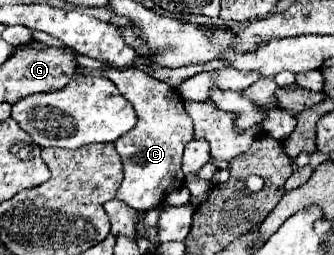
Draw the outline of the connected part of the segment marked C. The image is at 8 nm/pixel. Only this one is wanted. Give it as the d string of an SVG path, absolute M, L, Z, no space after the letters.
M82 70L84 74L100 74L116 84L120 94L134 106L138 122L136 126L116 140L116 150L124 162L124 180L118 188L116 198L136 208L138 212L152 210L162 204L162 200L172 192L182 188L182 152L184 146L194 138L192 120L184 110L180 94L168 84L152 78L144 70Z

